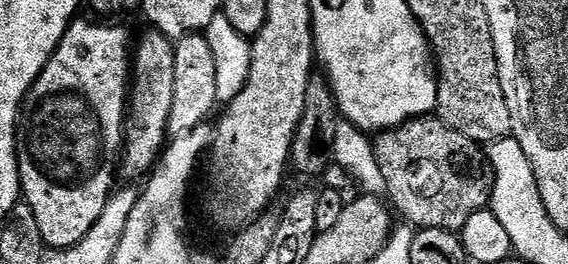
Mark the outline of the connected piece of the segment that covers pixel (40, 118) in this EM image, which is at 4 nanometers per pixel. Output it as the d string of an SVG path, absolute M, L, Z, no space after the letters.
M75 20L66 29L66 35L58 45L58 53L51 58L38 81L34 83L32 91L32 102L34 98L34 111L30 114L30 127L25 127L24 141L18 151L18 171L22 180L22 198L35 213L37 227L43 234L45 245L50 248L65 248L75 246L100 220L104 208L110 202L110 196L115 189L114 173L120 170L120 159L122 157L122 143L124 141L124 127L126 124L126 112L128 109L128 91L132 81L132 38L122 26L105 26L102 22L82 22Z

